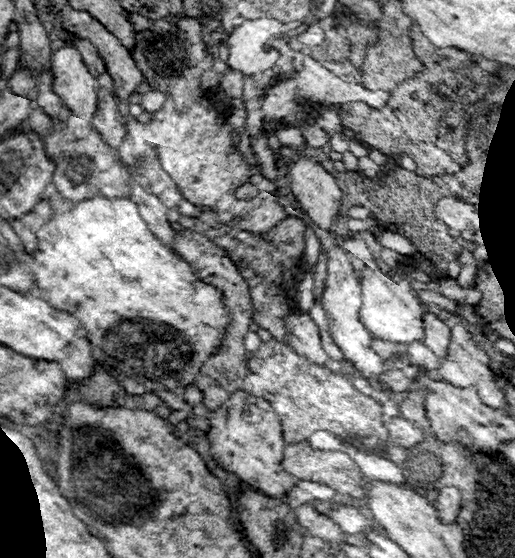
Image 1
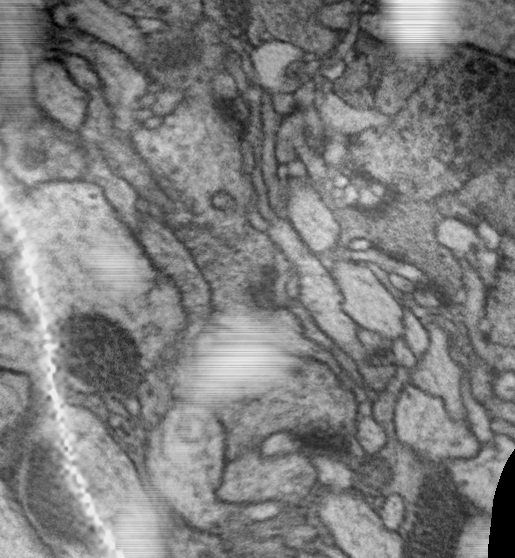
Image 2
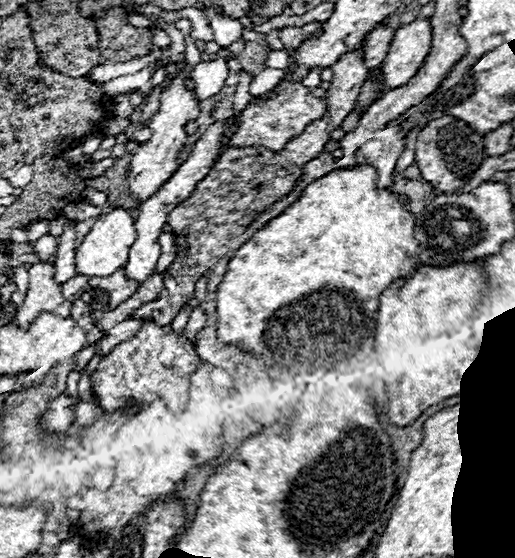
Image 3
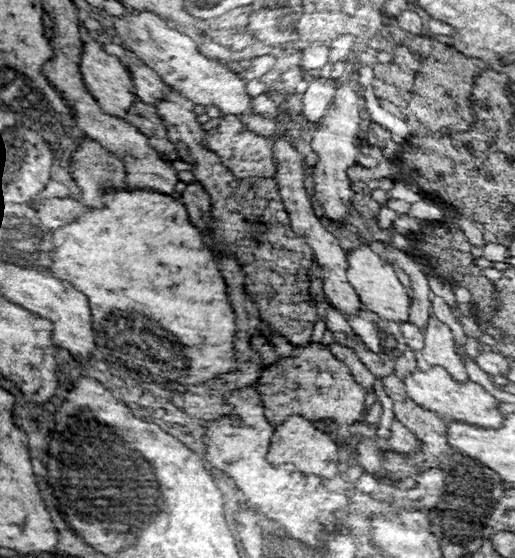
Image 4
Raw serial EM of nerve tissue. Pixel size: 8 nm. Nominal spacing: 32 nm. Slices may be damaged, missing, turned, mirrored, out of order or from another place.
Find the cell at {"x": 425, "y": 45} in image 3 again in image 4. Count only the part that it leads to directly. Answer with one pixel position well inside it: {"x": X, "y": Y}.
{"x": 105, "y": 75}

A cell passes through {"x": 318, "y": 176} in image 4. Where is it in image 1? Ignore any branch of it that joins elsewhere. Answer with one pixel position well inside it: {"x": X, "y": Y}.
{"x": 316, "y": 187}

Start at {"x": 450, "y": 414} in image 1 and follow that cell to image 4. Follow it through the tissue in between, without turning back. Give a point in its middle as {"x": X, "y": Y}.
{"x": 437, "y": 391}

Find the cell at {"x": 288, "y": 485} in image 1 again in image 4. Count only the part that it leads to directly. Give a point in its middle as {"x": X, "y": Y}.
{"x": 238, "y": 445}

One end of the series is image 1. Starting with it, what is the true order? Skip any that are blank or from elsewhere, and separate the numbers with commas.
1, 2, 3, 4

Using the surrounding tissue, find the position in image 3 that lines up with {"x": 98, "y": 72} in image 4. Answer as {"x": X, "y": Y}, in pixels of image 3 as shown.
{"x": 415, "y": 43}

